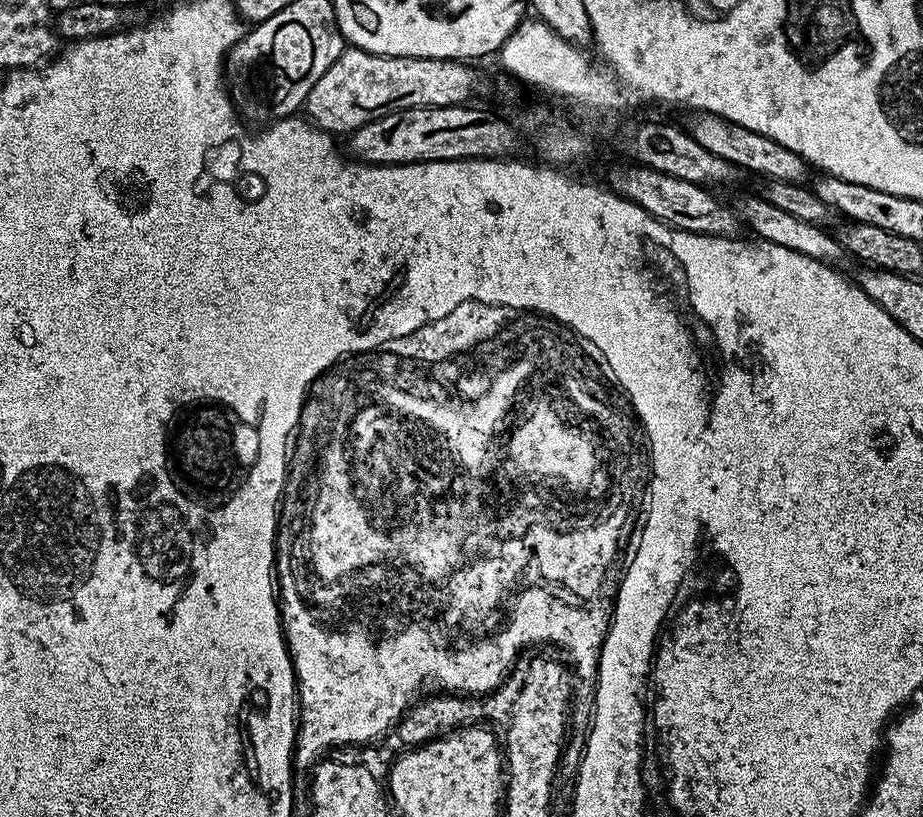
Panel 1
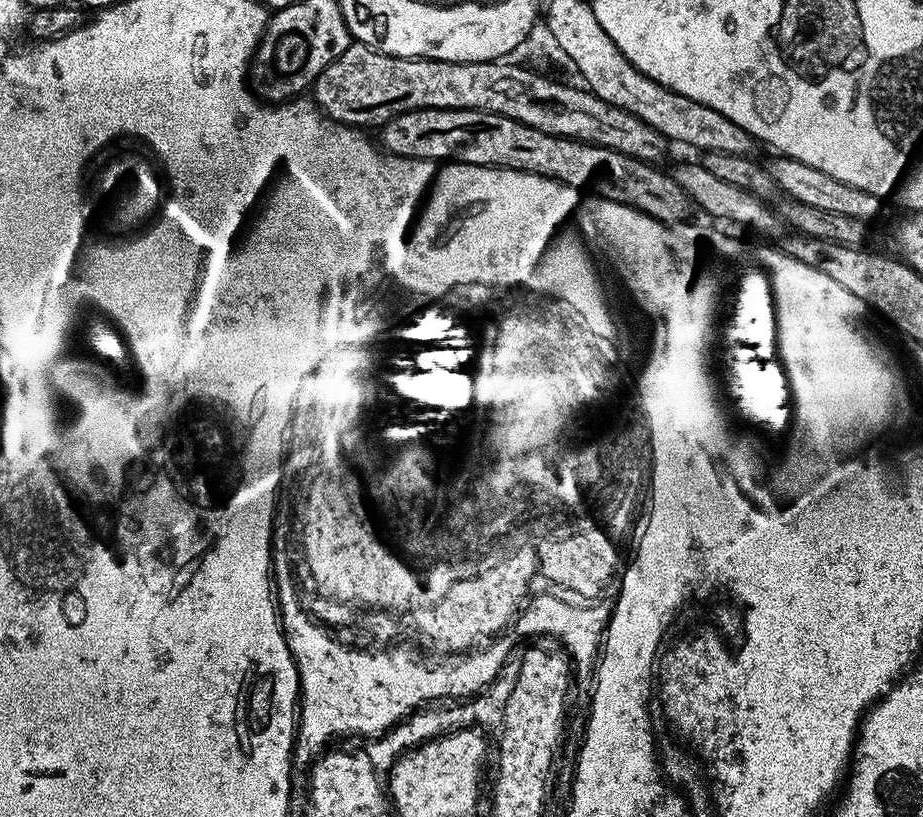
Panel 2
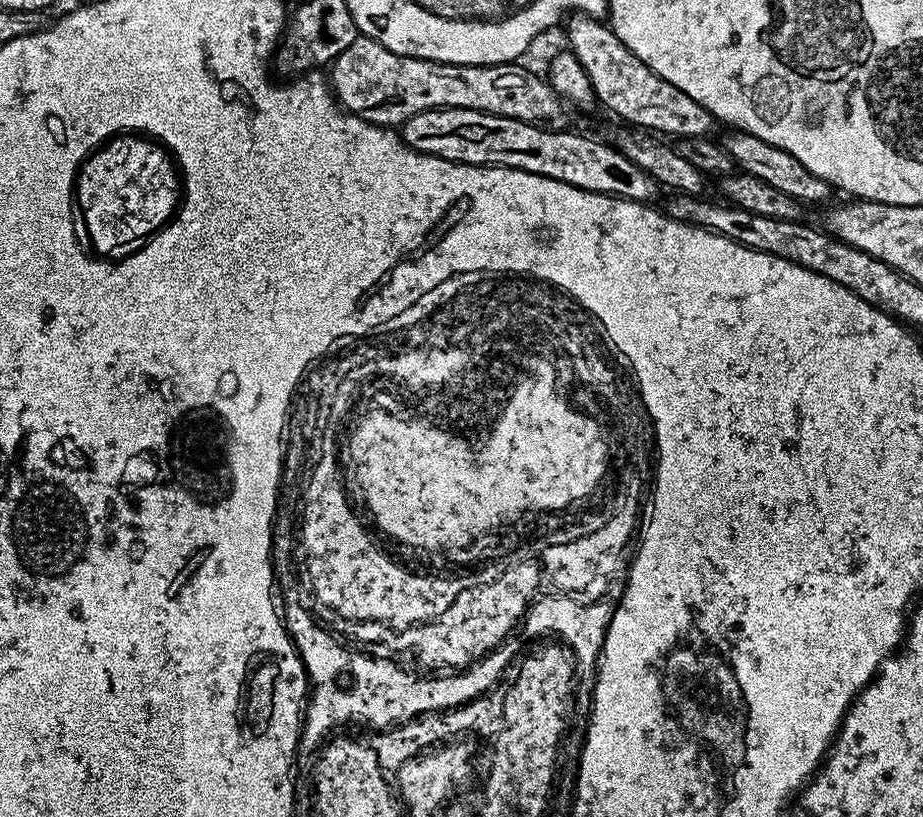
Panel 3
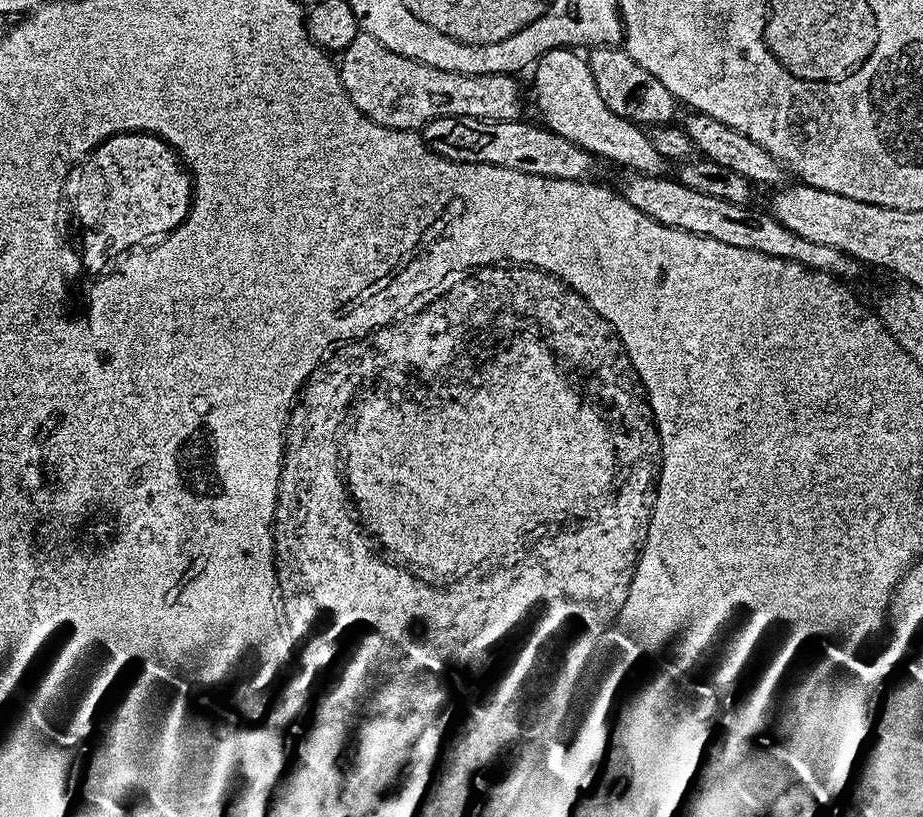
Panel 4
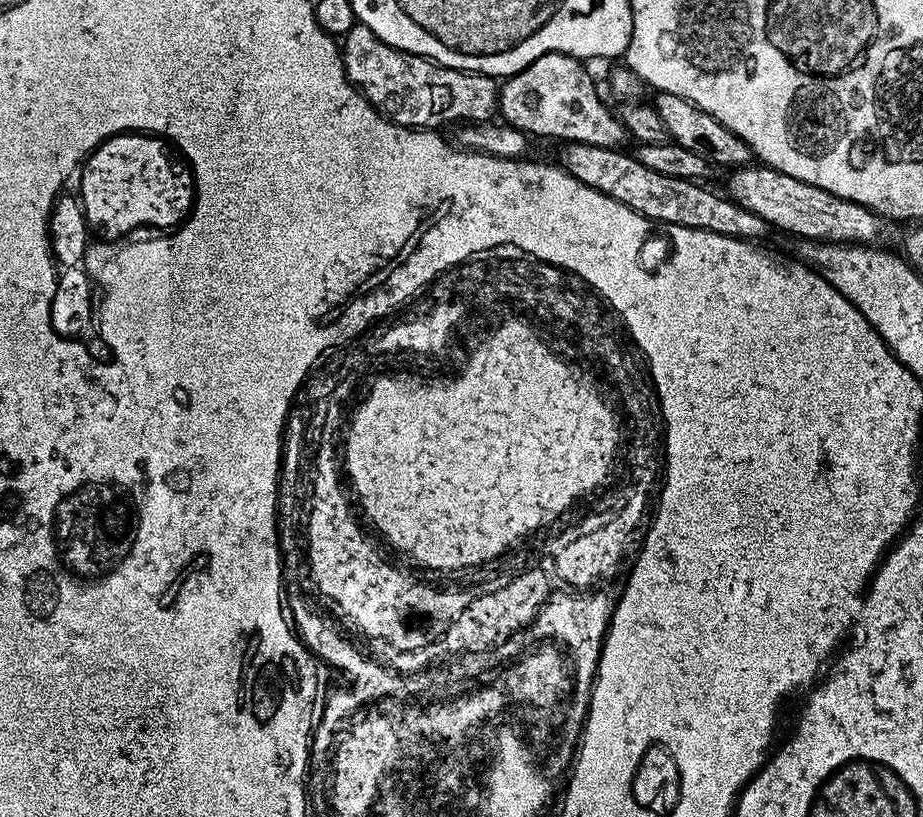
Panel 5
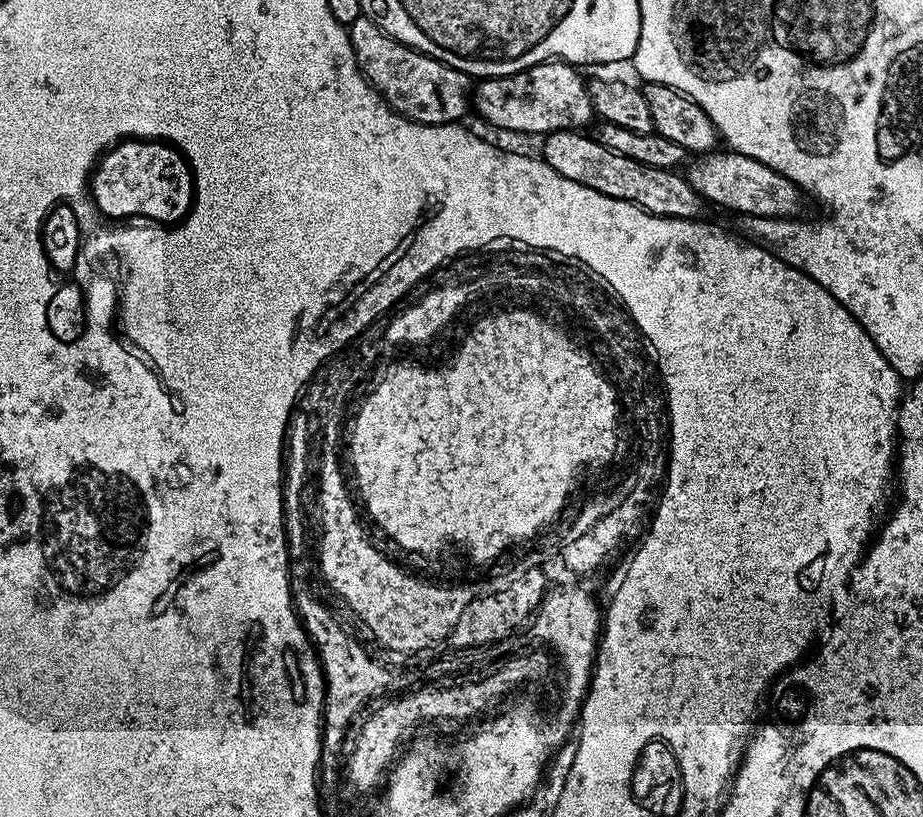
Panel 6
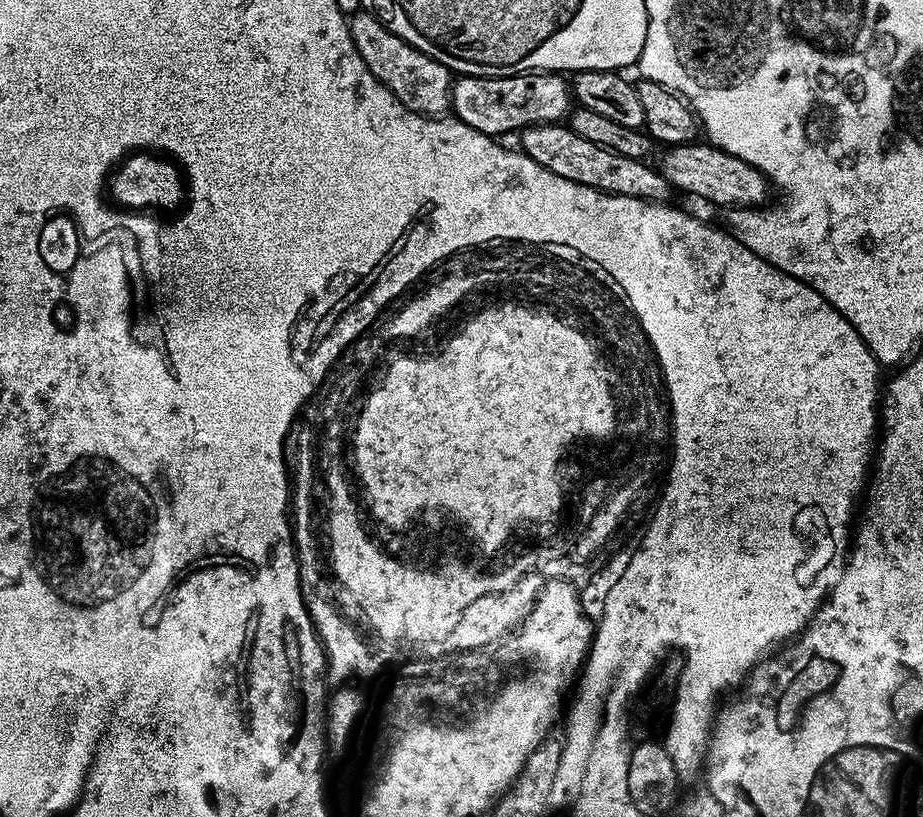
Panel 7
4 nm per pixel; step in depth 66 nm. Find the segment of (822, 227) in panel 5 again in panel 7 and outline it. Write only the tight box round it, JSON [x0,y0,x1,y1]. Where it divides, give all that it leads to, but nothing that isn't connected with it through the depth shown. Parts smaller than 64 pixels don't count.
[658,142,770,208]

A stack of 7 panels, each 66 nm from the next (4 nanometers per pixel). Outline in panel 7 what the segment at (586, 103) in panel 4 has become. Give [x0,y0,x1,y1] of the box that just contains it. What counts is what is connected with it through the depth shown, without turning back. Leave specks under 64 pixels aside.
[450,70,570,138]

